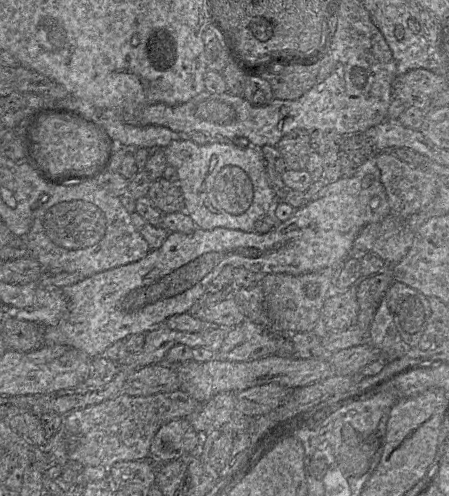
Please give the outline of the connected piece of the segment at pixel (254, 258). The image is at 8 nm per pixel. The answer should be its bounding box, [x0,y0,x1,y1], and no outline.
[43,155,391,358]

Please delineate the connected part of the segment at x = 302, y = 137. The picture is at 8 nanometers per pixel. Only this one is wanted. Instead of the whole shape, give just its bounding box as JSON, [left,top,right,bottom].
[275,129,311,170]

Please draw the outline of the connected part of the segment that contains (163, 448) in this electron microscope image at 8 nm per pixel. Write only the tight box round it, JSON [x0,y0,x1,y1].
[147,419,202,464]

